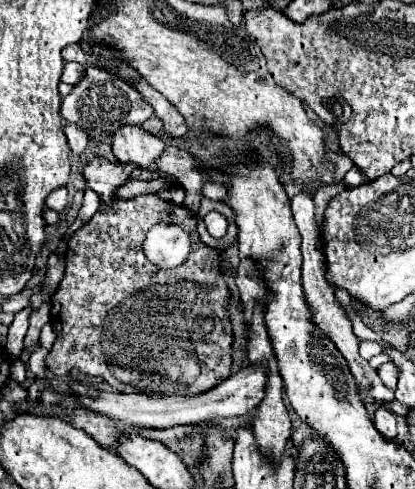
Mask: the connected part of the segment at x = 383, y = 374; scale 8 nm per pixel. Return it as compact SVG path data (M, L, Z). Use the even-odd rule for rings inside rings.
M388 361L388 363L384 363L380 369L378 369L378 375L380 375L380 379L382 379L382 383L388 387L388 389L396 389L396 379L398 379L398 369Z

